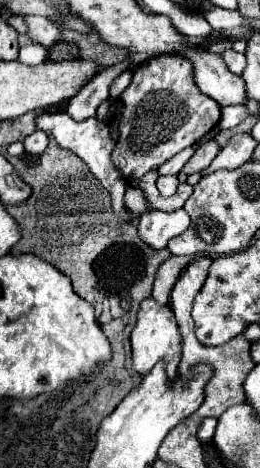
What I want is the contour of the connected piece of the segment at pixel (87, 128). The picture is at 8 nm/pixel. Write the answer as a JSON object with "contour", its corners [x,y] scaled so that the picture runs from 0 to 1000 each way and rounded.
{"contour":[[[162,241],[138,263],[146,263],[146,276],[208,288],[208,297],[223,301],[231,314],[254,314],[254,318],[285,323],[300,335],[315,335],[331,344],[331,353],[346,357],[346,365],[362,370],[362,378],[385,382],[392,395],[423,408],[423,417],[431,417],[431,451],[454,464],[469,464],[469,468],[500,468],[492,447],[485,447],[485,438],[469,429],[492,387],[438,361],[438,353],[423,344],[423,327],[438,318],[438,301],[423,297],[415,267],[392,263],[392,259],[377,259],[369,250],[346,250],[346,254],[323,254],[323,259],[285,259],[262,241]]]}

